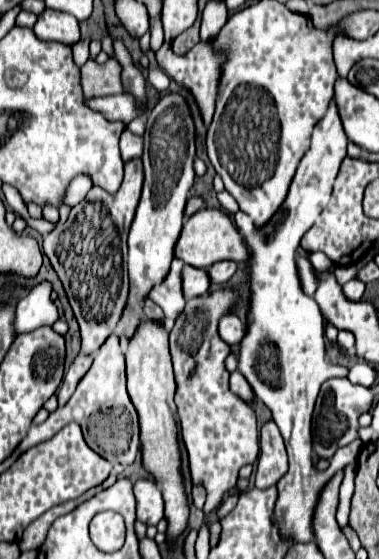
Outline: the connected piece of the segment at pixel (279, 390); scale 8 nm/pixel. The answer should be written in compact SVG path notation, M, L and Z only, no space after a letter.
M331 102L331 106L329 106L329 110L327 110L327 114L325 114L325 118L315 126L315 130L313 130L313 136L311 136L311 146L309 146L309 150L305 152L305 156L301 158L301 164L299 164L299 168L297 168L297 174L295 174L295 178L293 178L293 182L291 182L291 186L289 186L289 194L287 194L287 198L285 198L285 202L281 204L281 208L279 208L279 212L265 224L265 226L261 226L261 228L257 228L257 226L253 226L253 220L245 214L245 212L237 212L237 214L233 214L233 224L235 224L235 228L239 230L239 234L241 234L241 238L245 238L245 246L247 246L247 250L249 250L249 254L251 254L251 258L249 258L249 268L251 268L251 286L249 286L249 290L251 290L251 294L249 294L249 310L247 310L247 330L245 330L245 336L243 336L243 340L239 342L239 360L237 360L237 368L239 368L239 372L245 376L245 380L251 384L251 388L253 388L253 392L257 394L257 398L271 410L271 414L273 414L273 420L275 420L275 424L279 426L279 430L281 430L281 436L283 436L283 440L285 440L285 446L287 446L287 454L289 454L289 472L279 480L279 484L277 484L277 488L279 488L279 502L277 502L277 510L275 510L275 522L277 522L277 528L279 528L279 532L283 534L283 536L291 536L293 538L293 542L309 542L309 540L313 540L313 528L311 528L311 520L313 520L313 510L315 510L315 506L317 506L317 494L321 492L321 486L325 486L325 482L329 482L329 478L337 472L337 470L341 470L343 466L347 466L347 464L355 464L357 462L357 454L359 454L359 450L361 450L361 446L363 446L363 442L361 440L355 440L353 444L349 444L349 446L343 446L333 458L331 458L331 466L325 470L325 472L319 472L319 470L315 470L315 466L313 466L313 448L311 448L311 414L313 414L315 402L317 400L317 394L319 394L319 388L321 388L321 384L327 380L327 378L331 378L331 376L347 376L347 374L337 374L337 366L333 366L331 362L327 362L325 360L325 326L323 326L323 316L321 316L321 312L319 312L319 306L317 306L317 302L313 300L313 298L309 298L305 292L303 292L303 288L301 288L301 282L299 282L299 274L297 274L297 266L295 266L295 254L297 254L297 248L299 248L299 242L301 242L301 238L303 238L303 234L313 226L313 222L315 222L315 218L321 214L321 210L323 210L323 206L327 206L327 202L329 202L329 198L331 198L331 188L333 188L333 180L335 180L335 176L337 176L337 172L339 172L339 166L341 166L341 162L343 162L343 158L347 156L347 138L345 138L345 132L343 132L343 126L341 126L341 120L337 118L337 108L333 106L333 102Z

